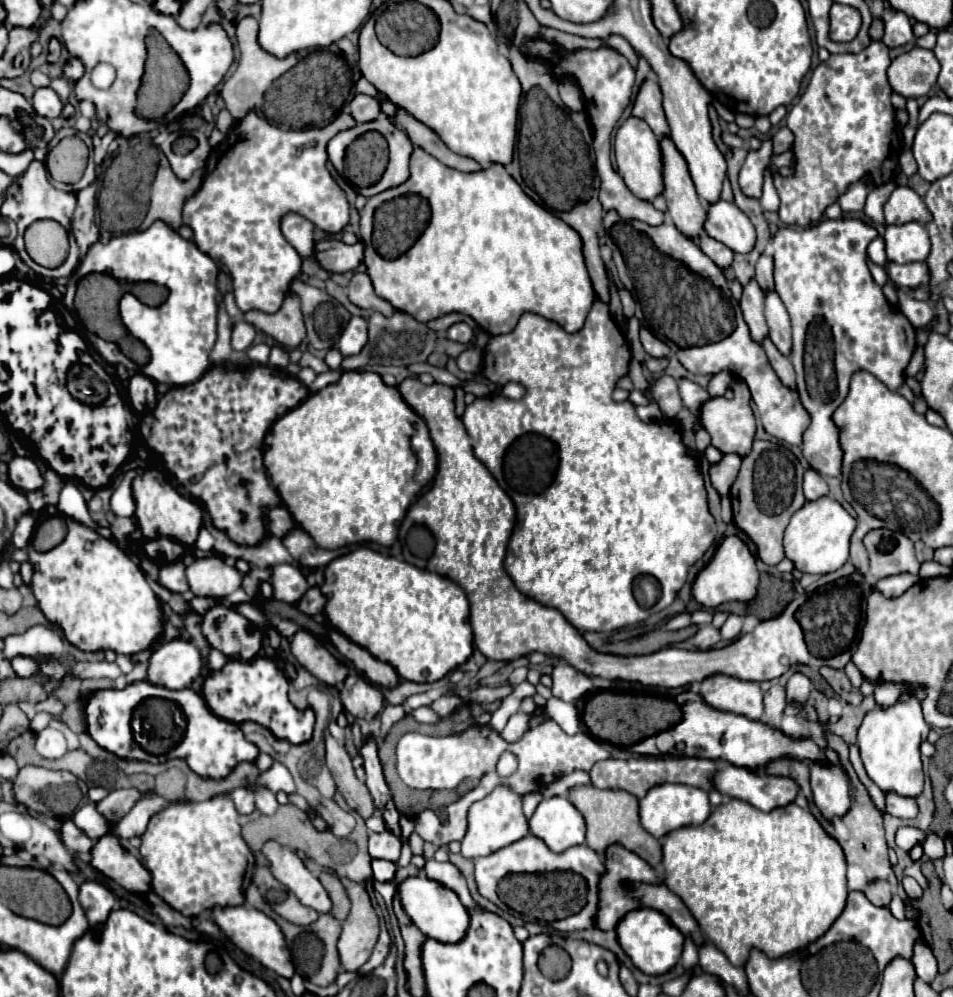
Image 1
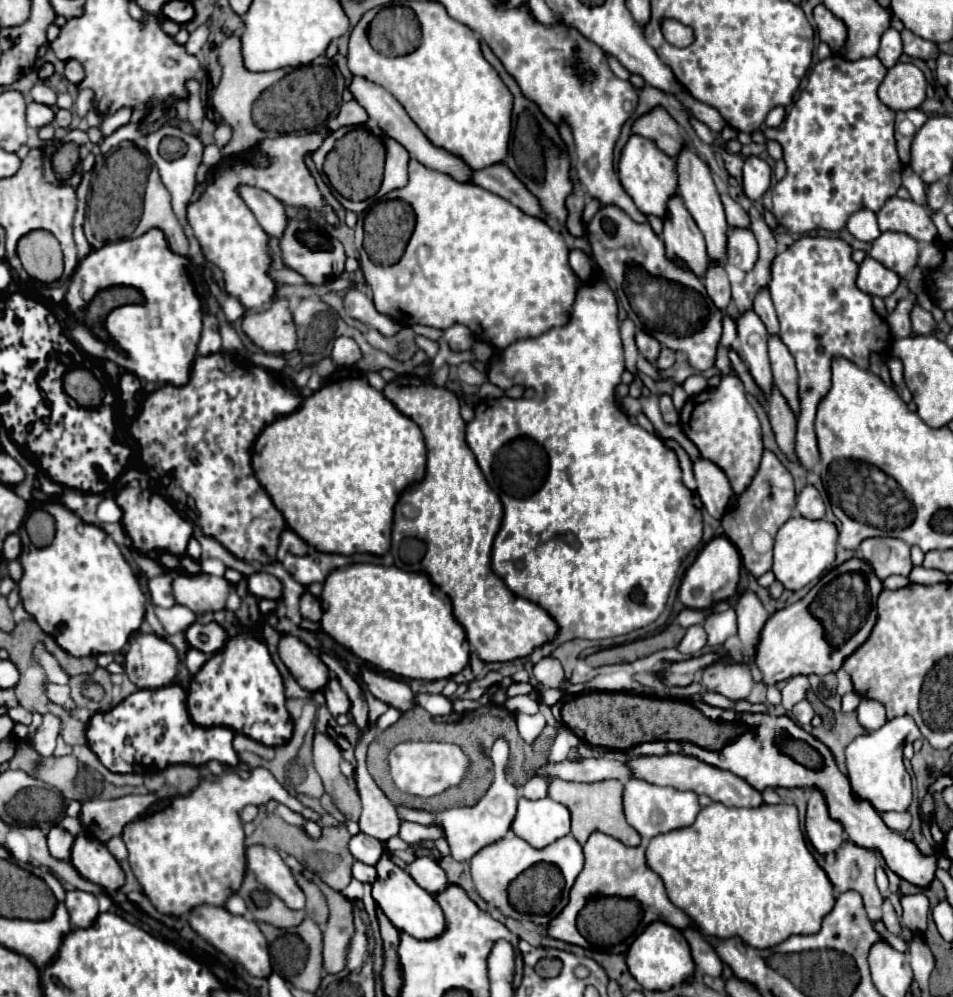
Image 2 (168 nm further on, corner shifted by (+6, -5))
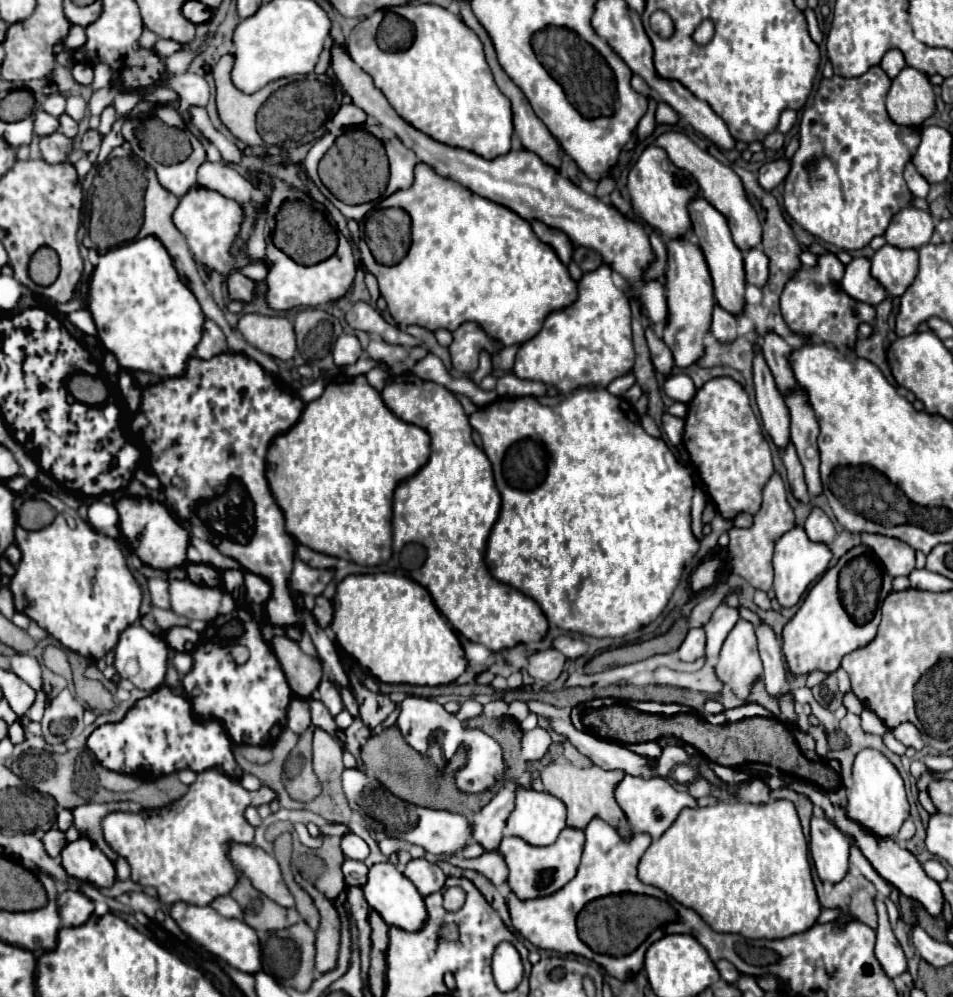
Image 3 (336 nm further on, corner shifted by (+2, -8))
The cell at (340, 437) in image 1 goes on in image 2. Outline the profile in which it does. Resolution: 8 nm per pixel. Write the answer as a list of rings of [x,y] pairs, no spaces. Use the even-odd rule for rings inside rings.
[[[339,367],[329,375],[323,387],[307,397],[289,417],[267,425],[253,447],[255,475],[269,493],[275,507],[283,513],[285,523],[307,545],[323,553],[373,553],[389,551],[393,509],[397,497],[425,477],[425,441],[421,429],[409,421],[385,395],[373,389],[363,373],[351,373]]]

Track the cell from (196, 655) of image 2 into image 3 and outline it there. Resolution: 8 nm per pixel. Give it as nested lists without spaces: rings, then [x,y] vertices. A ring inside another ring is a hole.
[[[175,654],[173,660],[171,660],[171,664],[173,664],[175,670],[179,672],[179,676],[185,676],[185,674],[189,672],[189,668],[193,666],[193,660],[191,660],[189,654]]]

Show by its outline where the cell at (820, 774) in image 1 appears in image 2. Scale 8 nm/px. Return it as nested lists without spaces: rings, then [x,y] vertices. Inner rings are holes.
[[[819,789],[809,791],[805,831],[811,845],[823,855],[829,851],[835,851],[845,841],[845,829],[841,829],[839,821],[833,821],[829,817],[825,797]]]

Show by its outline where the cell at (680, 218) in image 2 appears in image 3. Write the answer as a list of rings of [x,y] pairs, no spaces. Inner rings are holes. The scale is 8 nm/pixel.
[[[683,238],[671,240],[667,246],[669,260],[667,260],[667,276],[665,276],[665,290],[667,290],[667,324],[663,342],[671,348],[675,366],[687,368],[695,364],[705,354],[705,332],[711,328],[711,314],[715,306],[713,298],[713,282],[709,268],[705,264],[703,252],[697,244],[691,244]]]

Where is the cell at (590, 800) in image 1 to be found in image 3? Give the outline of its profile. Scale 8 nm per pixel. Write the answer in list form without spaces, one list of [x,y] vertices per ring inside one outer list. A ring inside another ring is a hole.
[[[553,762],[539,772],[539,778],[545,786],[545,792],[557,796],[567,806],[567,826],[585,828],[591,822],[593,816],[599,816],[605,822],[609,822],[613,828],[617,828],[623,838],[627,838],[627,836],[631,836],[633,830],[627,824],[625,814],[621,812],[621,808],[619,808],[619,804],[615,802],[615,796],[613,796],[615,784],[623,776],[625,776],[625,772],[621,772],[621,770],[603,770],[603,768],[597,768],[597,766],[579,768],[579,766],[569,764],[569,762],[563,762],[563,764]]]

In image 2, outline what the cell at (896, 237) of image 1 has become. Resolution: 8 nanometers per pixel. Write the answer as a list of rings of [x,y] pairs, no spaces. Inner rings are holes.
[[[885,231],[873,241],[869,255],[883,263],[887,269],[895,271],[899,277],[905,277],[917,265],[919,243],[905,233]]]

